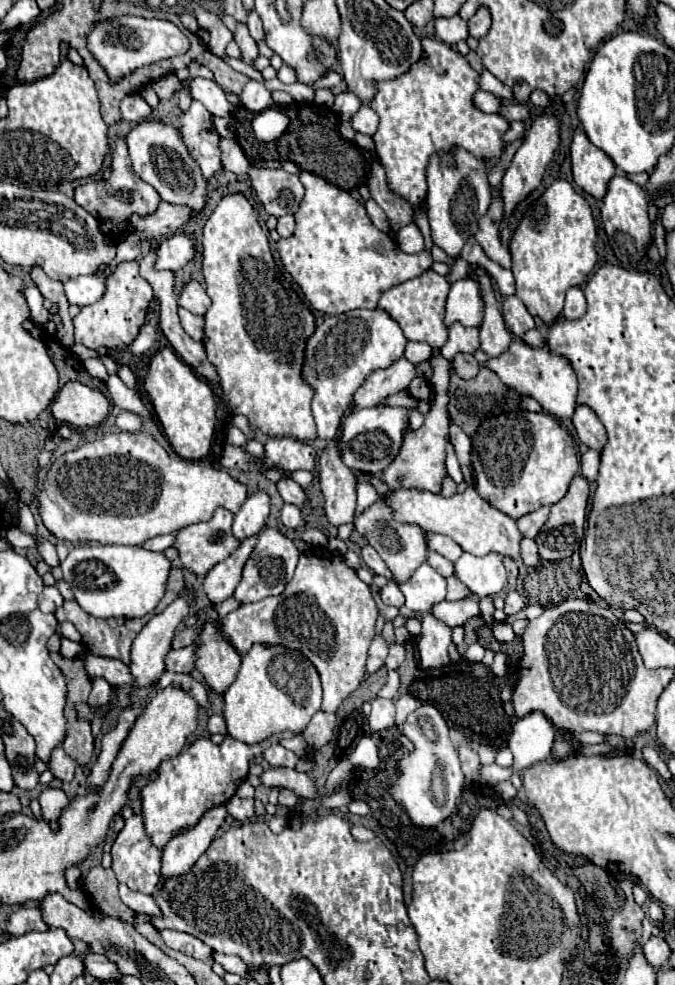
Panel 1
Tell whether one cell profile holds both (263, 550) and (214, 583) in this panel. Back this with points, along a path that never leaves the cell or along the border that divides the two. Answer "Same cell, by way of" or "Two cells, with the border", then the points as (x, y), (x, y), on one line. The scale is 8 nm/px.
Two cells, with the border (233, 596), (238, 583), (241, 581), (244, 565), (254, 550), (257, 536)

